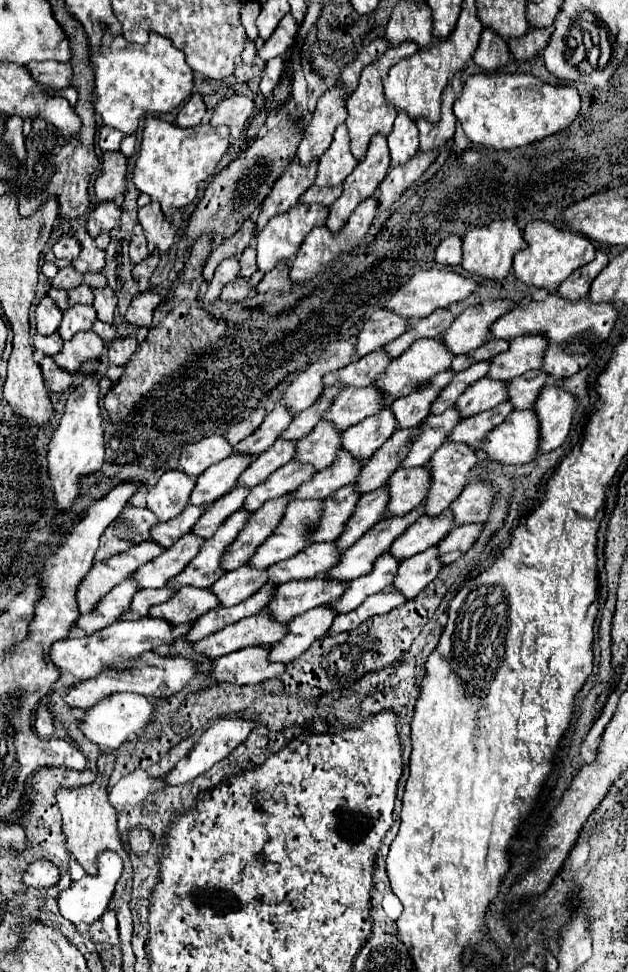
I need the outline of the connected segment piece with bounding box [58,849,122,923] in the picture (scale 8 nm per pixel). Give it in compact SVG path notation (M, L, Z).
M100 851L98 855L98 873L96 875L84 875L80 881L72 883L70 889L62 891L58 895L58 905L60 905L60 913L64 919L72 921L72 923L94 923L96 919L102 917L102 913L108 909L108 903L114 895L114 887L116 881L122 875L122 859L118 855L114 855L112 851Z

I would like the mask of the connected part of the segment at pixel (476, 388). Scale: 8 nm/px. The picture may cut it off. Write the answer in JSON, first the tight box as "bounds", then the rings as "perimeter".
{"bounds":[456,377,508,417],"perimeter":[[[484,377],[470,385],[460,399],[456,401],[456,407],[464,417],[472,417],[476,413],[488,411],[500,403],[508,401],[508,383],[506,381],[492,381],[490,377]]]}

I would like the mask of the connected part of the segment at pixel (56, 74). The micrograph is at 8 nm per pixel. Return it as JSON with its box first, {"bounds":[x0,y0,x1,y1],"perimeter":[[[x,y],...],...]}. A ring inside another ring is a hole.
{"bounds":[28,61,72,89],"perimeter":[[[44,61],[44,63],[32,63],[28,65],[34,79],[46,85],[52,85],[56,89],[70,87],[72,79],[72,67],[68,63],[56,63],[56,61]]]}

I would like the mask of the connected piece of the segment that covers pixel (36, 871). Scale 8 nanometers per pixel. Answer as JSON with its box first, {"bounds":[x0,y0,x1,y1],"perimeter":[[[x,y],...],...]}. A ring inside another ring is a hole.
{"bounds":[24,859,60,889],"perimeter":[[[38,859],[34,861],[26,873],[24,873],[24,885],[26,887],[36,887],[36,889],[48,889],[58,885],[60,881],[60,871],[54,863],[48,859]]]}

